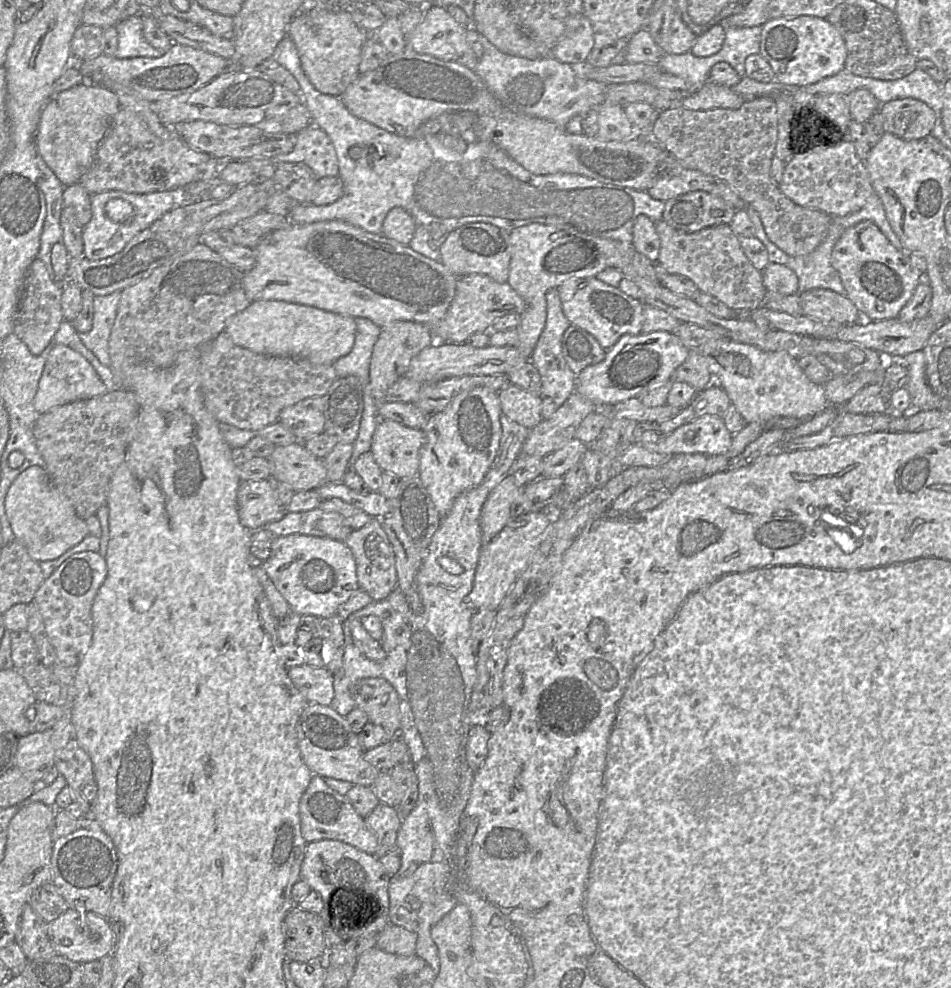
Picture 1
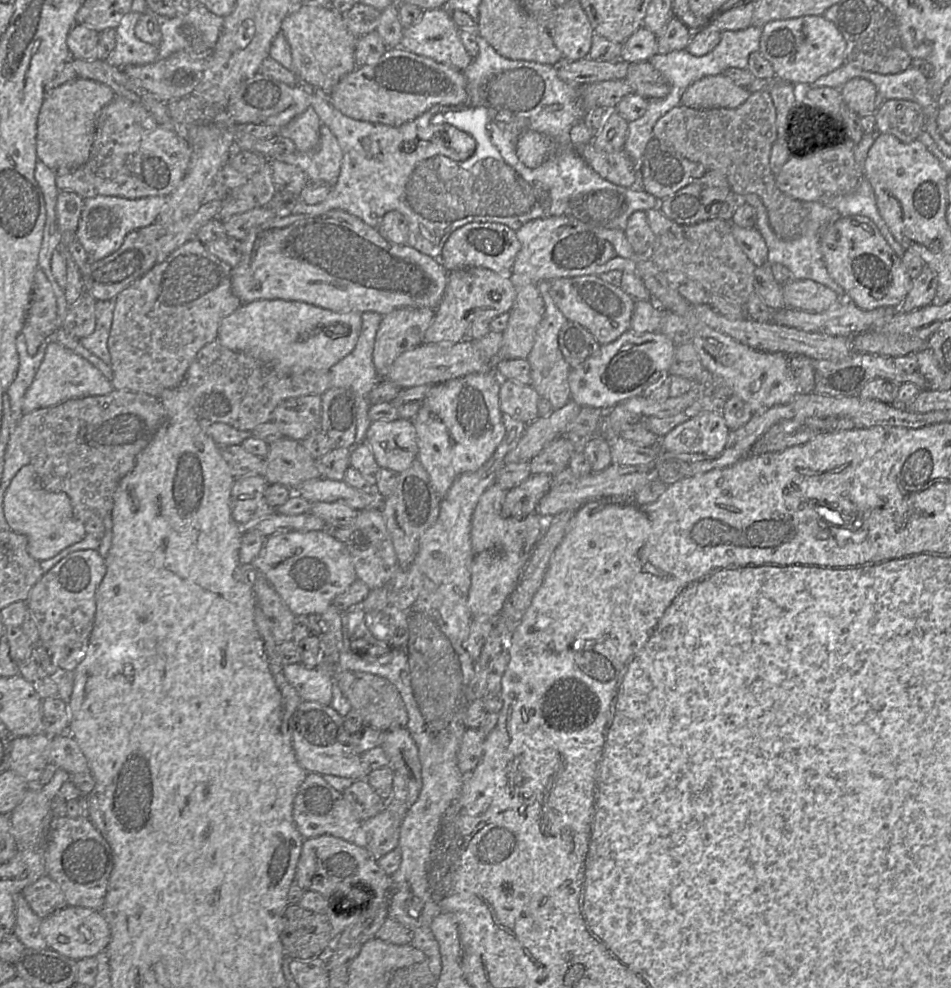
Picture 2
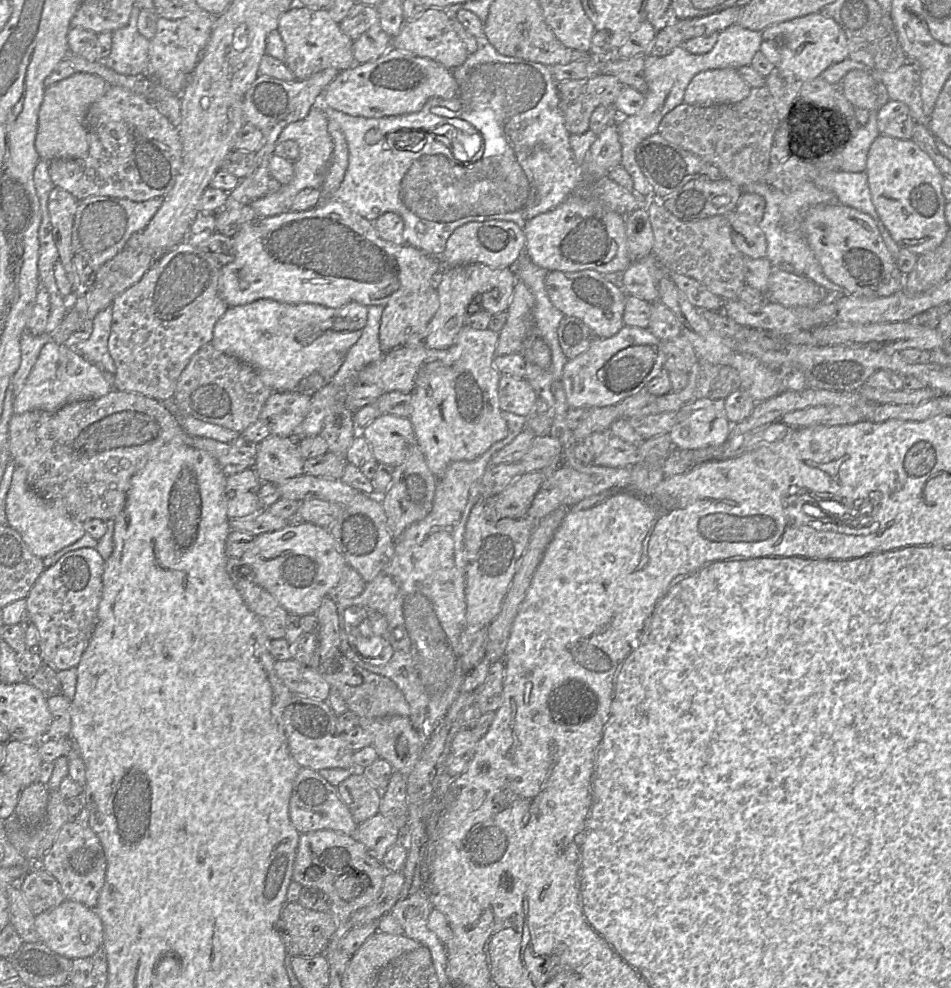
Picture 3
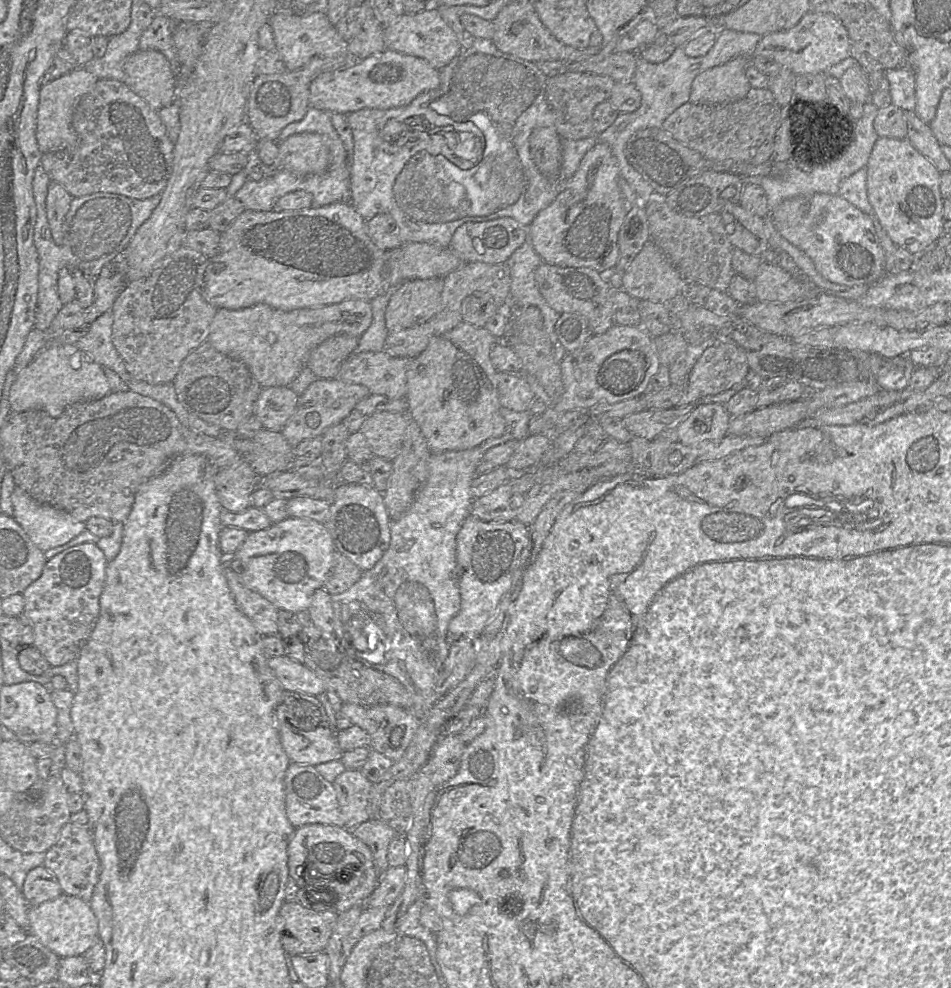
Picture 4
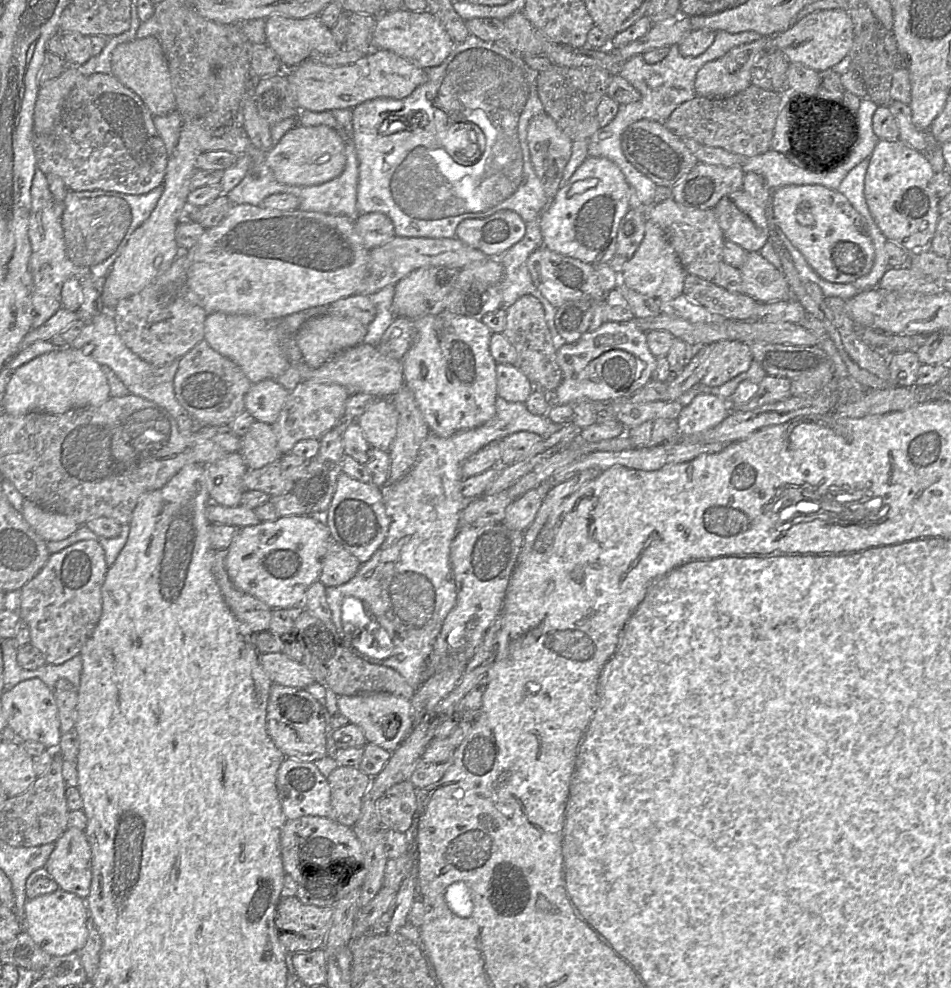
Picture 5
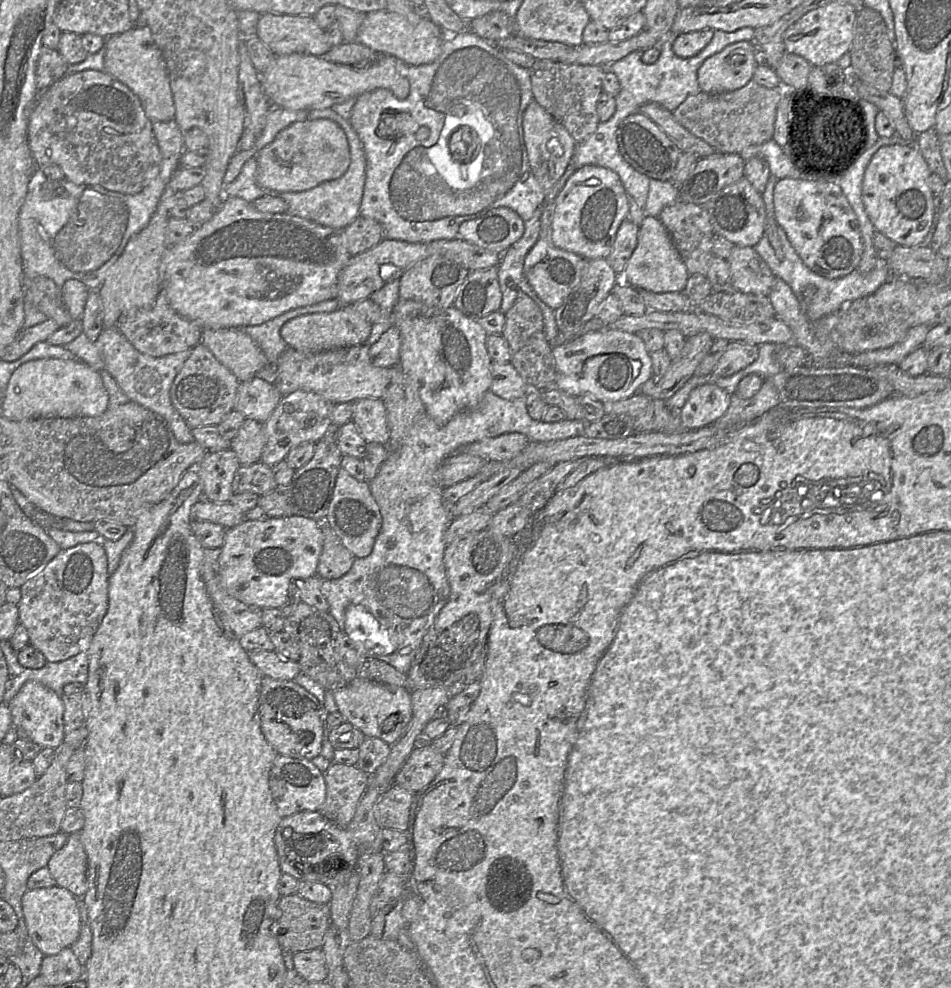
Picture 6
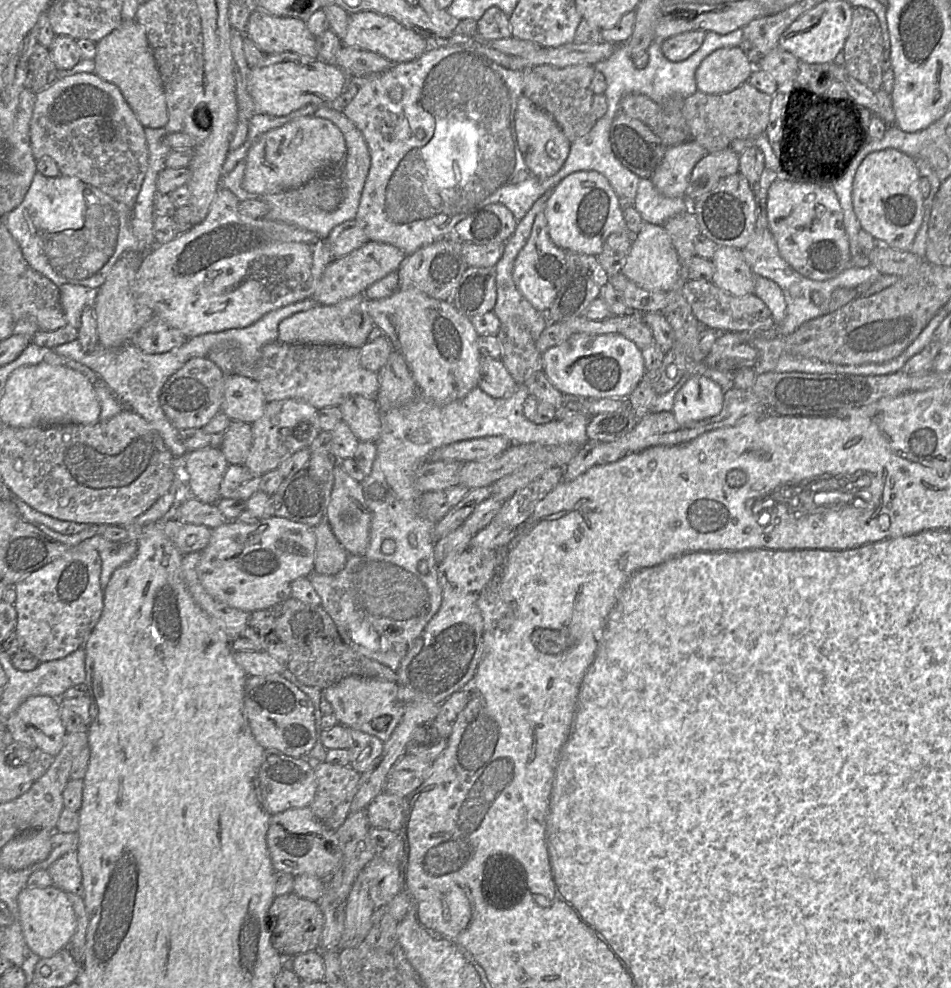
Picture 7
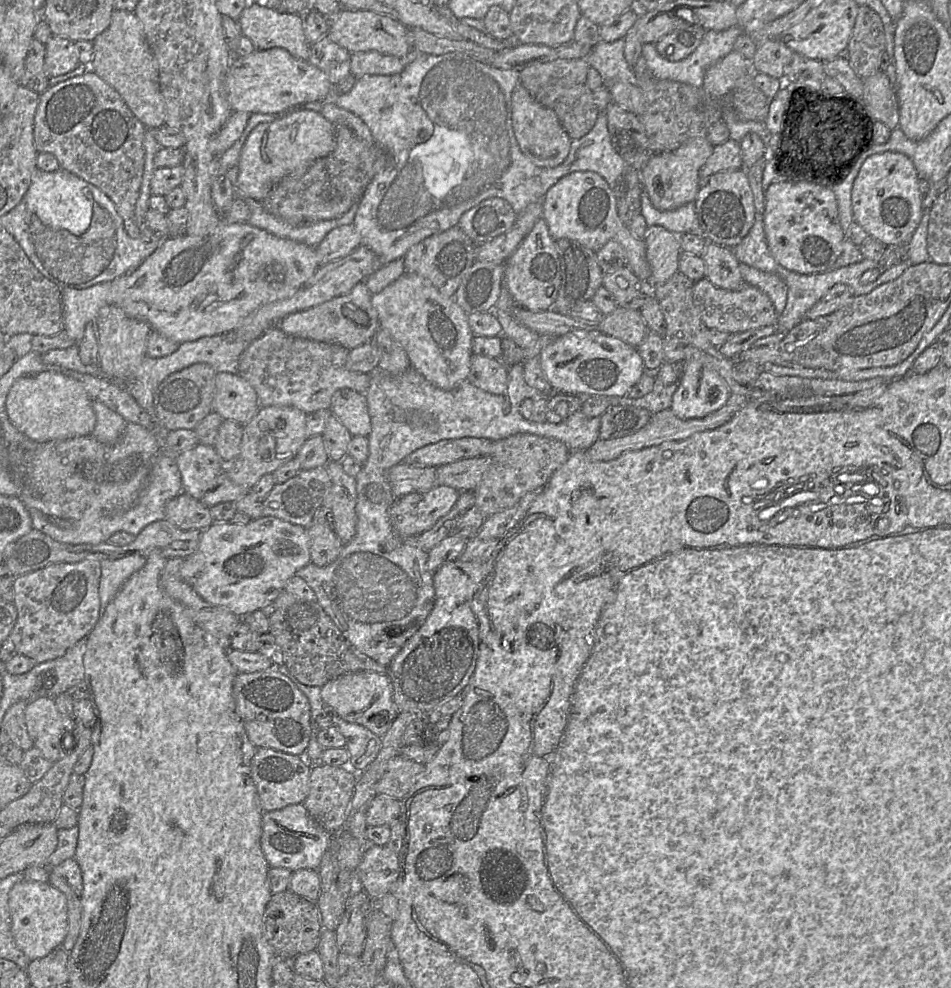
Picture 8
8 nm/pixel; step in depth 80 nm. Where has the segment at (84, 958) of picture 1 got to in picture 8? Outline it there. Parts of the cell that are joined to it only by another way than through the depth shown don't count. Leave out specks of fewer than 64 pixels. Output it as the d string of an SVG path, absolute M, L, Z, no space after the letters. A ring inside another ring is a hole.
M23 879L10 890L8 906L15 943L26 957L40 959L61 947L68 932L68 908L66 896L60 890L49 882Z

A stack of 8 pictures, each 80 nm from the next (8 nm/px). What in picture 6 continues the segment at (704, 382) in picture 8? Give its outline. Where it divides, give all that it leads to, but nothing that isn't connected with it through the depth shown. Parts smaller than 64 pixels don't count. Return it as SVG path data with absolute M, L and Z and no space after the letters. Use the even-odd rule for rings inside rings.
M704 384L693 389L678 411L682 430L698 430L712 425L722 417L730 404L730 395L715 384Z

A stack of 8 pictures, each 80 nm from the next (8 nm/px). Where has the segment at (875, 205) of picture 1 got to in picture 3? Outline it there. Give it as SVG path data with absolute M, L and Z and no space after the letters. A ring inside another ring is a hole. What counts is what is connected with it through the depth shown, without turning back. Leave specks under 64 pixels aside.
M865 172L820 173L813 183L818 188L833 193L838 203L868 214L874 220L888 251L896 262L900 247L891 238L878 217L871 200L868 178Z

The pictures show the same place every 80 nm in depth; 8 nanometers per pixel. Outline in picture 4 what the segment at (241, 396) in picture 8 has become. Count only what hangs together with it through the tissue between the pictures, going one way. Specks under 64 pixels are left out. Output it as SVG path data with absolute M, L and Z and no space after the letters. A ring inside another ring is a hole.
M264 387L254 406L254 415L265 429L280 432L294 413L298 395L288 387Z

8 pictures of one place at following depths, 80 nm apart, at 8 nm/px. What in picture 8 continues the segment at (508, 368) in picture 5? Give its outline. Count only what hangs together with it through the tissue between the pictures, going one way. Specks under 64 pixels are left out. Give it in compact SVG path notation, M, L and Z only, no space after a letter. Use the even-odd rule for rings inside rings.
M472 354L467 380L486 392L506 396L508 367L499 358Z

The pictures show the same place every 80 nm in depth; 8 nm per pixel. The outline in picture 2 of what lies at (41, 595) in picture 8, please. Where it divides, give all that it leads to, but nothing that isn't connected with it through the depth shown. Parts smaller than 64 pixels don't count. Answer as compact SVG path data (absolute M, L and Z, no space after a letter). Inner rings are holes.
M96 550L73 552L59 561L31 589L26 601L38 625L40 641L54 656L59 670L74 671L86 655L96 612L96 591L106 574L105 560Z

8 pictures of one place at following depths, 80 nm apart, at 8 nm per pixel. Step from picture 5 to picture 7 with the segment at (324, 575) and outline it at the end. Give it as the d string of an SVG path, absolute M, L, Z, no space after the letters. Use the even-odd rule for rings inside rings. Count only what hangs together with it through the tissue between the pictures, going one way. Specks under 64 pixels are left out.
M326 518L314 526L314 533L316 536L314 571L325 575L338 573L347 562L348 552L335 537Z

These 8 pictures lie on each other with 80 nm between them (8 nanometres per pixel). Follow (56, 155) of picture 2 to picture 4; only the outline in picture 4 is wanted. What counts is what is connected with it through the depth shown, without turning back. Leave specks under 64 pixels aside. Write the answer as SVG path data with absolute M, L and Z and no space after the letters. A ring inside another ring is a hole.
M74 67L69 73L40 88L36 140L42 154L72 148L77 135L72 128L72 115L80 98L88 93L98 78L83 67Z

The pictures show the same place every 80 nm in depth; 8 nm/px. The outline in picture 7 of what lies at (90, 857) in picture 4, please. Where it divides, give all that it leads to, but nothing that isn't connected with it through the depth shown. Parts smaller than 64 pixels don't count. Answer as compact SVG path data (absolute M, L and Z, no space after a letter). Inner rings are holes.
M76 850L58 858L47 870L55 886L83 897L83 876Z

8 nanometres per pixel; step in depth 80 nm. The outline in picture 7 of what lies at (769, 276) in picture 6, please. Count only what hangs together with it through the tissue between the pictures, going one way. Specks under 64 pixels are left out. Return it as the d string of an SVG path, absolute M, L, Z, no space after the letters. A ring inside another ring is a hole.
M718 246L711 261L715 267L712 283L718 288L734 296L754 293L754 274L744 259L742 249Z

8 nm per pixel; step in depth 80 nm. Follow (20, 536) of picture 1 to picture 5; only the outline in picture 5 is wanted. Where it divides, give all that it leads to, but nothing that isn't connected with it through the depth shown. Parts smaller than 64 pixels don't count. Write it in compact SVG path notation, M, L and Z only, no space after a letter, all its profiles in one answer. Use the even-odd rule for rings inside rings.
M29 500L23 501L21 514L46 543L64 540L79 528L72 518L45 510Z

